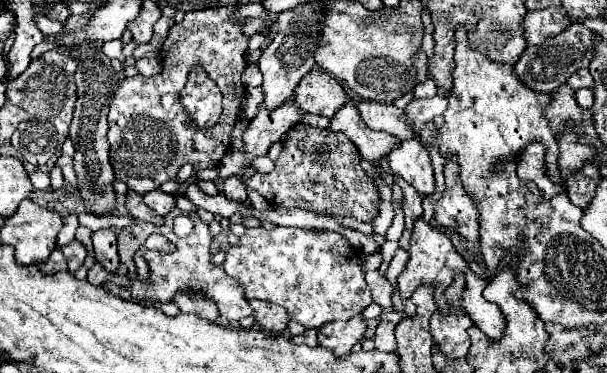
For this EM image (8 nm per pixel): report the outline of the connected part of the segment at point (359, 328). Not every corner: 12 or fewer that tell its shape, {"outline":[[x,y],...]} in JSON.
{"outline":[[363,313],[349,321],[329,321],[319,331],[319,345],[347,355],[363,339]]}

